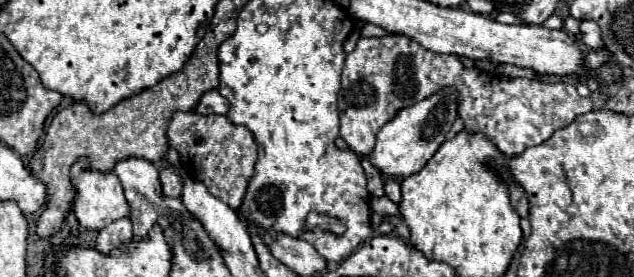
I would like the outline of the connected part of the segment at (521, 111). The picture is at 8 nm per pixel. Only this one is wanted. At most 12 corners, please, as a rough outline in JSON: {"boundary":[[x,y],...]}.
{"boundary":[[405,35],[361,37],[341,137],[367,157],[443,85],[507,157],[593,109],[573,83],[491,77]]}

